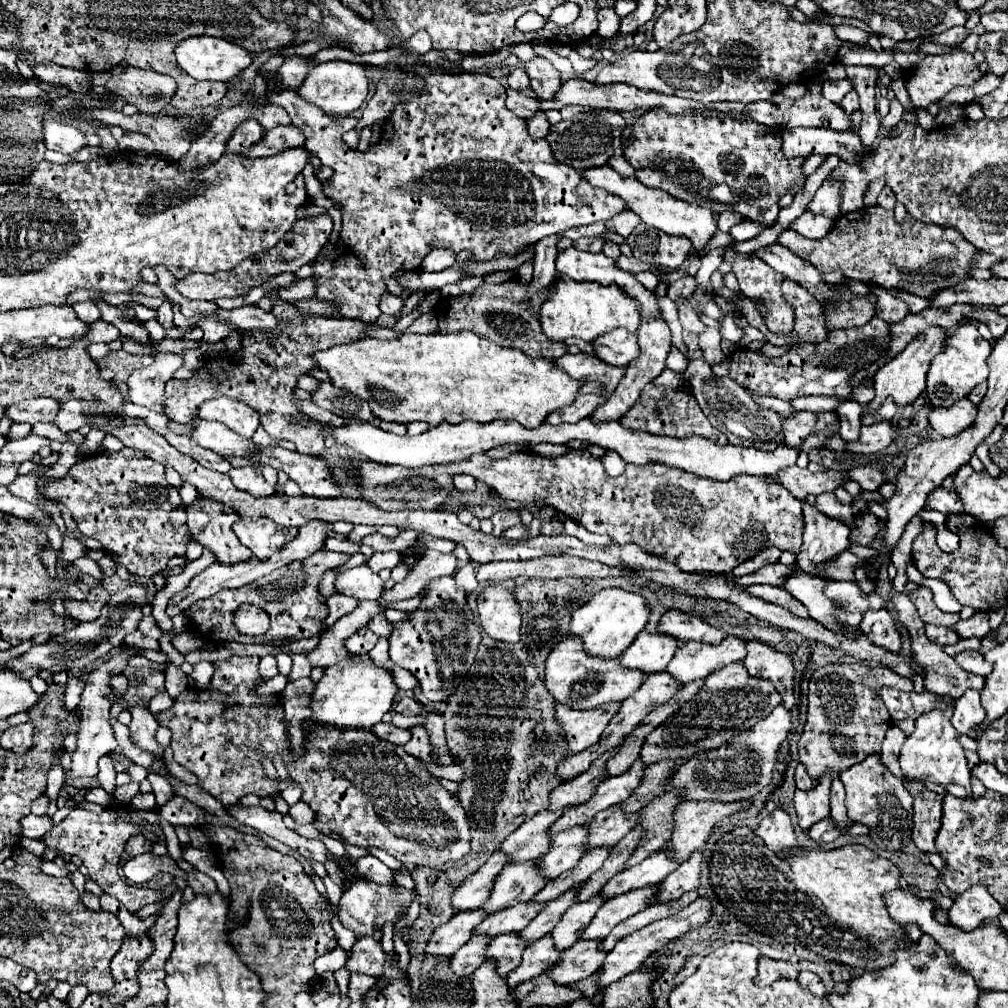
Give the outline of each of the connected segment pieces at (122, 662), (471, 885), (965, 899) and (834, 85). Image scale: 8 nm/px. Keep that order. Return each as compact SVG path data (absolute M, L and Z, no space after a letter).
M123 645L125 651L111 655L103 665L95 667L91 673L81 675L81 681L85 683L85 689L81 693L81 701L77 705L77 717L79 717L79 731L77 731L77 747L71 753L71 767L65 773L65 781L73 781L77 777L93 777L97 775L97 761L99 757L111 753L111 751L119 751L119 745L115 741L111 723L109 723L109 709L111 709L111 701L109 701L109 693L111 693L111 679L115 675L121 675L127 667L127 661L135 655L139 655L137 647L131 645Z
M505 853L491 855L489 861L469 879L465 879L465 883L461 883L461 889L453 893L453 907L457 907L457 911L469 911L481 907L489 899L493 883L499 877L501 869L509 865L509 859L511 857Z
M971 887L965 895L955 897L949 909L949 921L961 931L973 931L983 925L983 921L1003 913L1001 905L983 887Z
M841 79L841 81L827 81L823 83L823 95L833 101L839 103L849 91L853 89L853 81L851 79Z

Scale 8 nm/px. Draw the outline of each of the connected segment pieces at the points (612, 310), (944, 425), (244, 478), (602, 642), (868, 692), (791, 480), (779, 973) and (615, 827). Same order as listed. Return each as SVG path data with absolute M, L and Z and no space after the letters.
M555 277L553 289L549 289L549 297L543 301L539 309L539 323L543 333L553 341L565 341L569 337L579 337L583 341L593 341L597 335L613 331L617 327L627 327L629 331L637 331L639 327L639 311L637 301L625 297L617 287L603 287L599 283L577 283L573 279Z
M959 399L953 403L953 407L931 407L929 413L929 425L935 433L941 437L953 437L965 429L969 429L975 423L977 417L977 405L969 399Z
M241 467L231 469L229 477L233 479L235 487L241 491L247 491L253 497L271 497L275 493L275 487L265 483L265 477L257 467Z
M617 587L603 589L573 613L571 635L583 637L585 651L589 651L589 655L597 655L599 659L601 657L615 659L635 641L637 633L645 629L649 621L649 613L651 613L651 607L641 595L627 593Z
M865 663L825 665L813 673L809 681L807 725L799 741L799 759L811 779L819 781L827 769L839 775L869 755L881 755L881 741L893 725L879 697L883 687L913 691L913 681L895 675L887 667L869 667Z
M795 465L795 467L789 467L789 471L781 471L781 475L769 477L769 479L781 483L797 499L803 499L805 495L821 495L825 491L835 491L845 481L849 481L849 475L841 471L811 473L809 469L801 469Z
M759 957L759 965L757 965L757 977L753 979L753 983L757 987L767 987L773 981L779 979L797 979L799 971L793 963L787 961L773 961L769 957Z
M609 807L593 817L589 827L593 827L589 835L589 849L597 845L617 845L631 829L639 823L637 813L623 813L621 807Z

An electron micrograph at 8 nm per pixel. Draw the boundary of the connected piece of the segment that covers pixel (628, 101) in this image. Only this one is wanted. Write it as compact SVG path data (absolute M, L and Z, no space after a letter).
M571 79L571 81L565 81L563 87L551 97L551 99L537 99L539 101L539 109L541 111L549 111L549 109L563 109L567 105L585 105L585 107L591 107L591 109L609 109L609 111L635 111L635 109L645 108L659 108L663 107L667 111L673 114L679 114L681 111L745 111L745 103L709 103L709 105L703 105L703 103L697 103L697 101L691 101L691 99L681 99L681 97L667 96L659 93L647 93L635 87L629 87L625 83L615 83L615 85L601 85L601 87L595 87L593 83L589 81L583 81L583 79Z

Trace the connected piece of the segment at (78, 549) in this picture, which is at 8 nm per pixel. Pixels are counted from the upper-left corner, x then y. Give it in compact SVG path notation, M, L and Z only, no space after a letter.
M65 531L63 535L63 545L61 545L61 551L63 551L61 561L74 561L77 557L85 557L87 555L87 547L81 545L77 539L73 539L69 535L69 531Z

